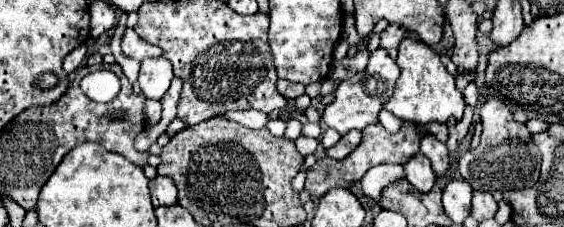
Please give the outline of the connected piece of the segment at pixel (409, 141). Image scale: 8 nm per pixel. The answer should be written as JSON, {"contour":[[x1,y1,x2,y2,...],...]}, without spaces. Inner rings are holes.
{"contour":[[380,122,366,126,362,130,362,142,360,146,344,160,332,160,332,158,322,158,316,162,316,166,308,172,306,178,306,190,310,194,314,194,314,198,320,198,322,194,326,194,330,188,350,188,352,182,362,180,362,176,378,164,402,164,406,162,410,156,414,156,420,150,420,134,418,134,420,126,416,122,402,122,400,130,396,134,390,134,388,130,384,130,384,126]]}

